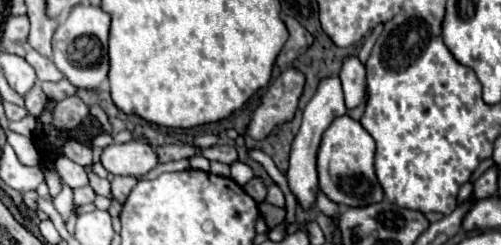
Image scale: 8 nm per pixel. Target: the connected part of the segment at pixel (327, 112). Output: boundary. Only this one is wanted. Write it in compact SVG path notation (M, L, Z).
M328 77L320 83L318 91L314 93L314 97L310 99L310 103L304 109L304 119L302 119L302 127L292 143L290 149L290 165L286 171L286 179L288 179L288 187L292 191L292 195L296 197L296 201L300 203L302 209L310 209L314 205L314 199L318 195L318 171L316 171L316 159L318 159L318 143L322 143L322 131L326 131L326 127L330 127L330 123L338 117L338 115L346 115L348 109L344 105L344 95L342 95L342 85L338 77Z

